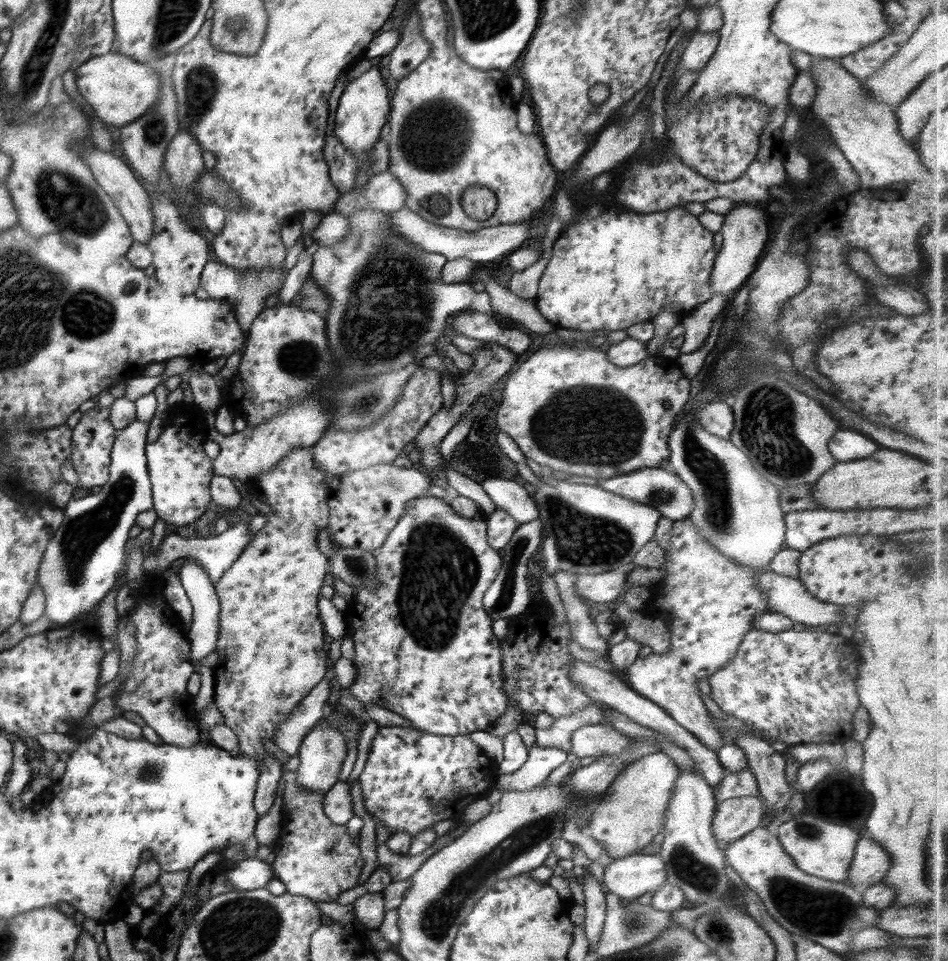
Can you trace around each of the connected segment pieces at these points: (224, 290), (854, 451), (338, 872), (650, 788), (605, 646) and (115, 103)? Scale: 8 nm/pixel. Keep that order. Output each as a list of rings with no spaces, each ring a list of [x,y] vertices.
[[[209,261],[201,272],[199,286],[209,294],[210,299],[226,299],[234,308],[236,320],[242,327],[242,332],[247,334],[252,322],[265,310],[265,299],[271,294],[278,294],[282,288],[283,268],[232,268],[219,261]]]
[[[837,430],[830,439],[828,450],[837,462],[862,460],[872,457],[880,448],[876,441],[854,430]]]
[[[284,771],[282,778],[285,825],[281,839],[274,846],[276,854],[271,867],[278,880],[286,887],[286,893],[306,897],[313,901],[335,902],[345,890],[356,887],[362,874],[364,860],[360,853],[360,835],[351,835],[346,825],[334,824],[324,810],[324,796],[318,792],[306,792],[300,788],[296,773]]]
[[[660,750],[654,751],[653,756],[645,754],[634,759],[613,778],[604,800],[593,808],[583,832],[603,844],[606,850],[604,857],[609,860],[642,852],[642,848],[652,843],[654,836],[662,830],[668,801],[678,775],[679,766]]]
[[[557,570],[553,573],[553,579],[565,607],[573,640],[578,642],[582,649],[607,656],[610,645],[606,640],[600,638],[588,604],[584,603],[583,598],[576,592],[574,574]]]
[[[106,53],[90,57],[74,70],[75,82],[82,98],[92,106],[94,114],[107,125],[121,127],[140,118],[158,100],[162,79],[154,65],[142,64],[128,58],[122,53]]]

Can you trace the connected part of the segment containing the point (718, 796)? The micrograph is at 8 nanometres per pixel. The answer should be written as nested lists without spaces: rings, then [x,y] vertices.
[[[747,766],[744,770],[725,774],[722,782],[714,790],[716,803],[735,797],[758,796],[759,790],[756,777]]]

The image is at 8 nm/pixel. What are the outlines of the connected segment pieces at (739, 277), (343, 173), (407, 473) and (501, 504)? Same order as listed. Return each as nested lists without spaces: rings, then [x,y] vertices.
[[[740,206],[730,210],[722,223],[720,232],[724,236],[721,250],[718,252],[711,277],[709,278],[714,294],[727,295],[744,286],[749,276],[755,271],[759,259],[765,252],[766,244],[771,239],[768,229],[769,216],[759,206]]]
[[[333,130],[325,133],[323,155],[329,166],[332,185],[340,193],[352,191],[356,185],[356,173],[358,173],[357,158],[340,142]]]
[[[392,463],[350,470],[342,476],[336,476],[331,479],[332,490],[327,502],[327,533],[338,546],[365,551],[380,548],[402,516],[406,502],[428,495],[432,480],[436,478],[420,467],[397,467]]]
[[[486,479],[481,482],[481,487],[497,507],[508,511],[520,525],[538,520],[537,504],[515,479]]]

